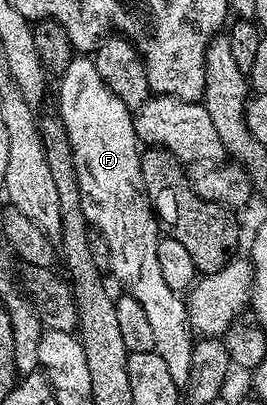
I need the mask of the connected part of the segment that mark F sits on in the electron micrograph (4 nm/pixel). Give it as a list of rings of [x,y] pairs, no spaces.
[[[75,57],[67,65],[64,72],[59,75],[61,88],[57,95],[61,98],[61,111],[59,117],[67,129],[67,137],[73,154],[75,173],[79,181],[79,193],[81,194],[81,208],[85,218],[94,228],[101,230],[100,238],[110,246],[111,275],[114,275],[122,283],[124,290],[147,312],[147,318],[151,324],[151,330],[155,337],[153,350],[167,361],[167,370],[175,381],[177,388],[181,389],[189,382],[191,373],[191,353],[195,336],[189,326],[189,308],[186,300],[178,292],[163,281],[163,273],[159,270],[159,253],[157,252],[157,240],[159,238],[159,220],[153,213],[153,204],[149,202],[149,195],[145,192],[143,177],[141,176],[141,151],[137,130],[133,124],[134,112],[99,77],[99,69],[95,69],[92,58]]]

